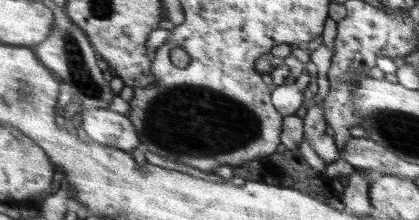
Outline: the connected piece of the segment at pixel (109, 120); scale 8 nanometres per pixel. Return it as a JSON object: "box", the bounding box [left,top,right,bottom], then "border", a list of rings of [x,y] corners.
{"box":[82,108,142,151],"border":[[[110,108],[86,110],[82,123],[91,139],[111,147],[132,151],[142,143],[130,116]]]}

